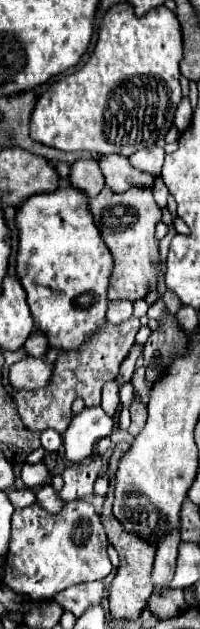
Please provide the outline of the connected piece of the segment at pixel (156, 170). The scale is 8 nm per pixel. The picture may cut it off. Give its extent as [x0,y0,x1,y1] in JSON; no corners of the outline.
[130,145,164,177]

